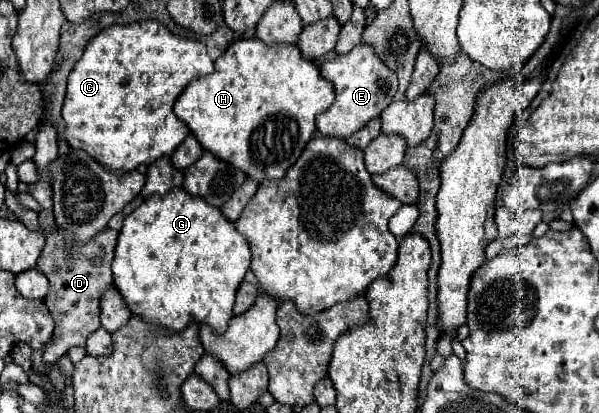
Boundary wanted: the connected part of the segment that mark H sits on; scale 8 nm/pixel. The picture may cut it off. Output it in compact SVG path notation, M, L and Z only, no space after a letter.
M240 39L240 41L234 41L234 43L216 59L214 71L212 71L210 75L204 75L204 77L200 77L200 79L192 81L192 83L184 89L184 93L178 97L178 101L176 101L176 105L174 105L174 113L176 113L176 117L178 117L182 123L186 123L186 127L190 129L190 133L202 143L202 149L212 151L212 155L216 155L218 159L224 159L224 161L230 163L232 167L244 171L246 177L256 179L258 183L262 183L264 179L274 179L274 181L278 181L278 179L282 179L282 177L286 175L286 171L288 171L288 169L296 163L296 159L302 155L302 151L304 151L304 147L308 145L308 141L314 137L314 133L316 133L316 115L320 115L322 111L326 111L326 107L332 105L332 101L334 101L334 87L332 87L332 83L326 81L326 79L320 75L318 67L316 67L312 61L308 61L308 59L304 59L304 57L300 55L300 51L298 51L296 45L266 45L266 43L262 43L260 39Z

